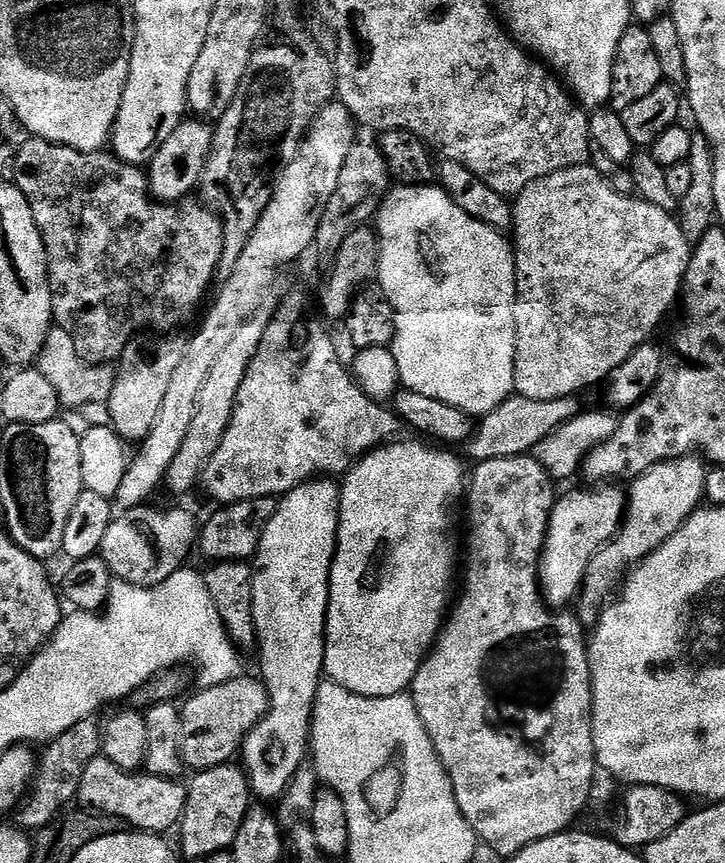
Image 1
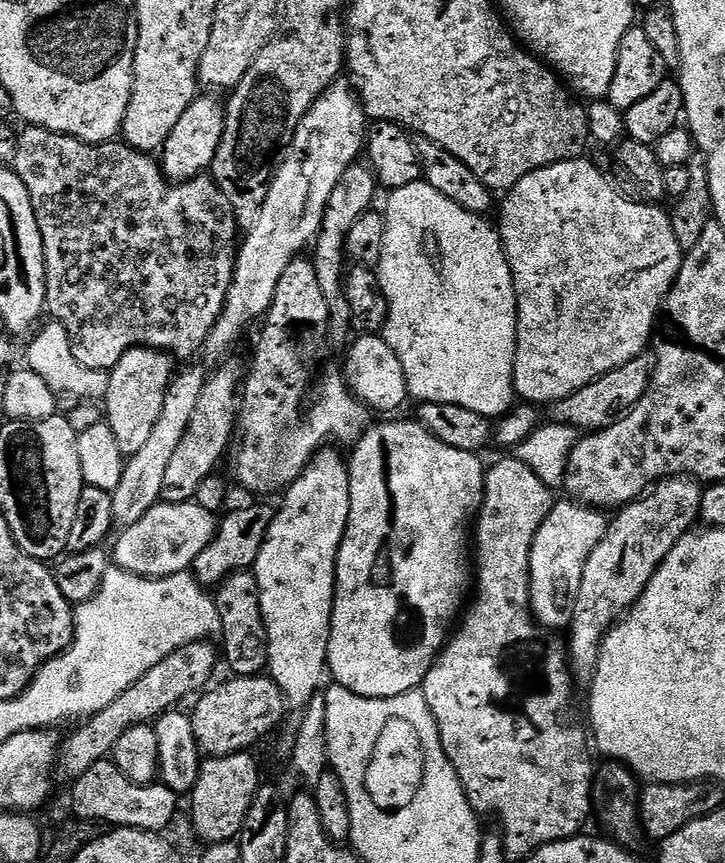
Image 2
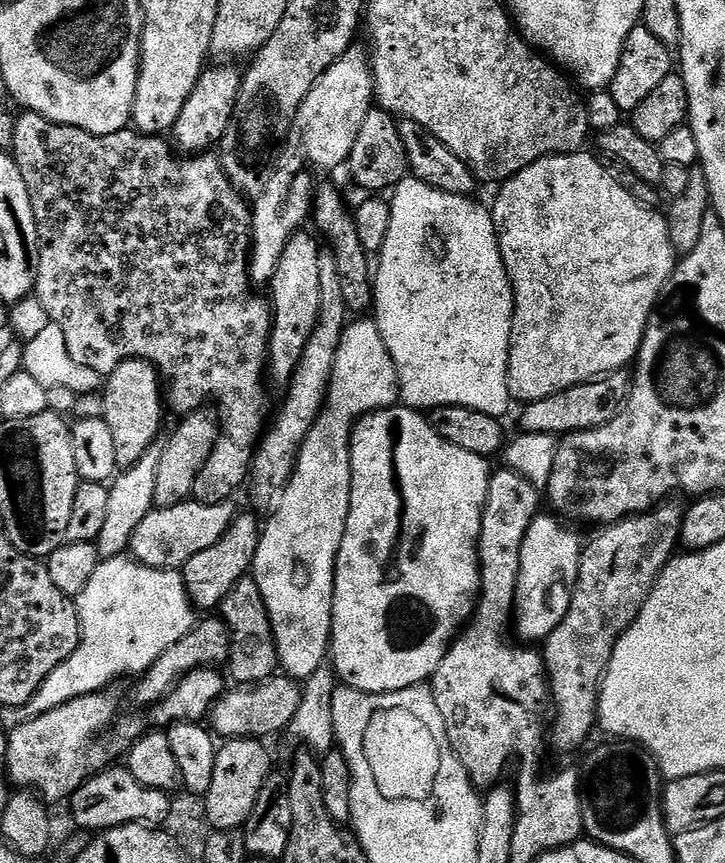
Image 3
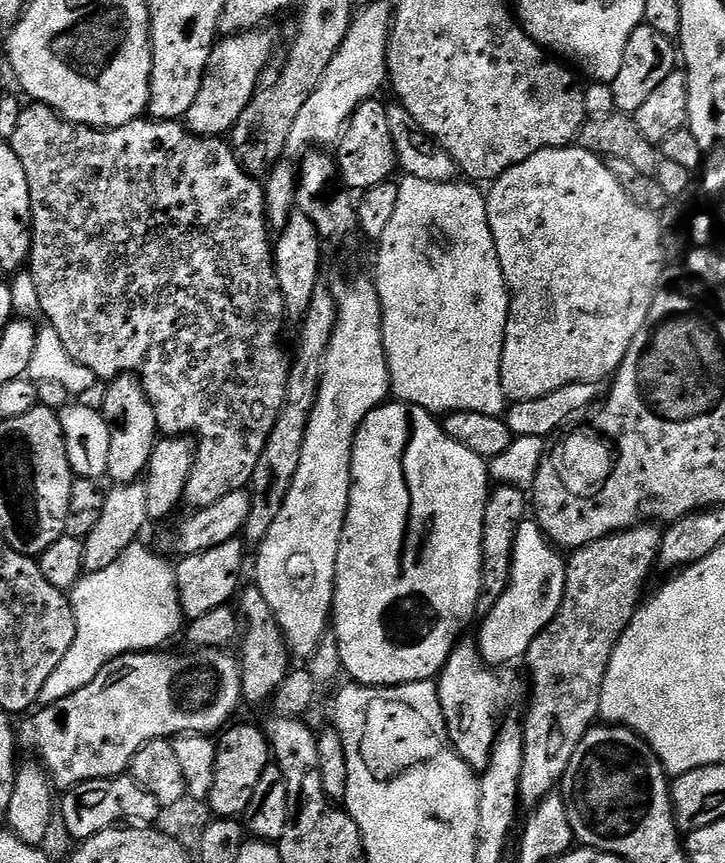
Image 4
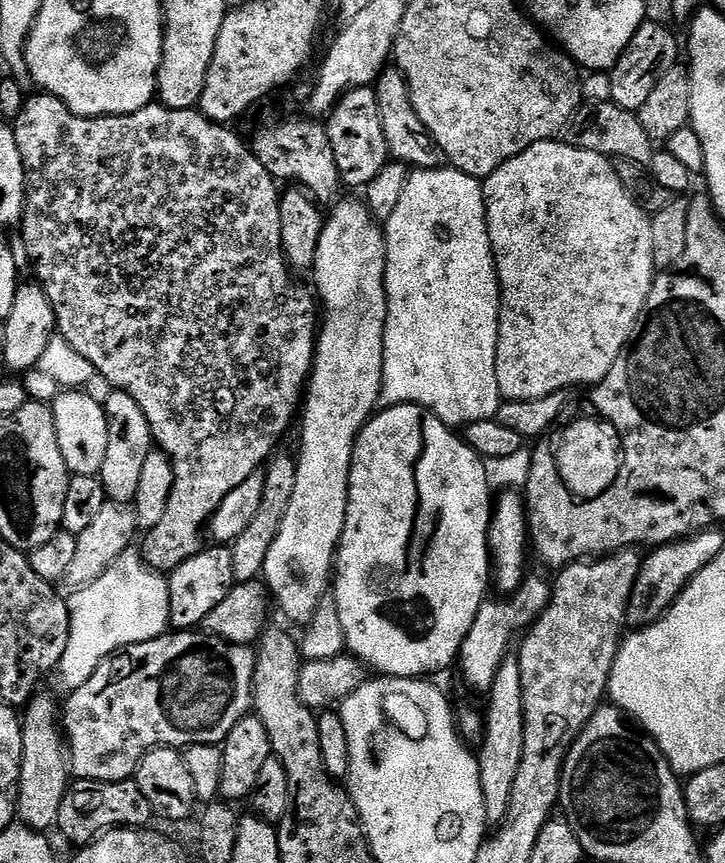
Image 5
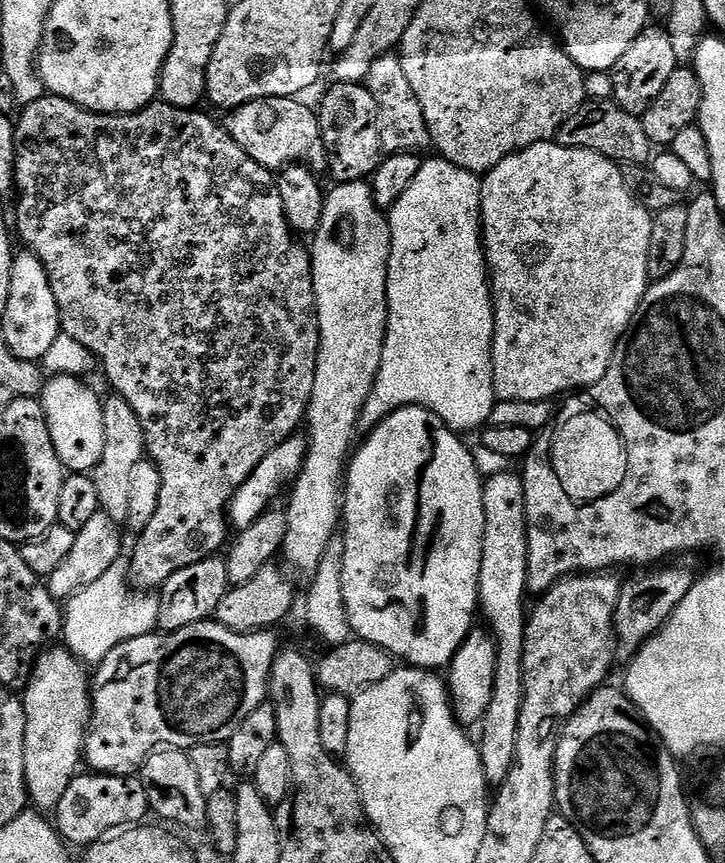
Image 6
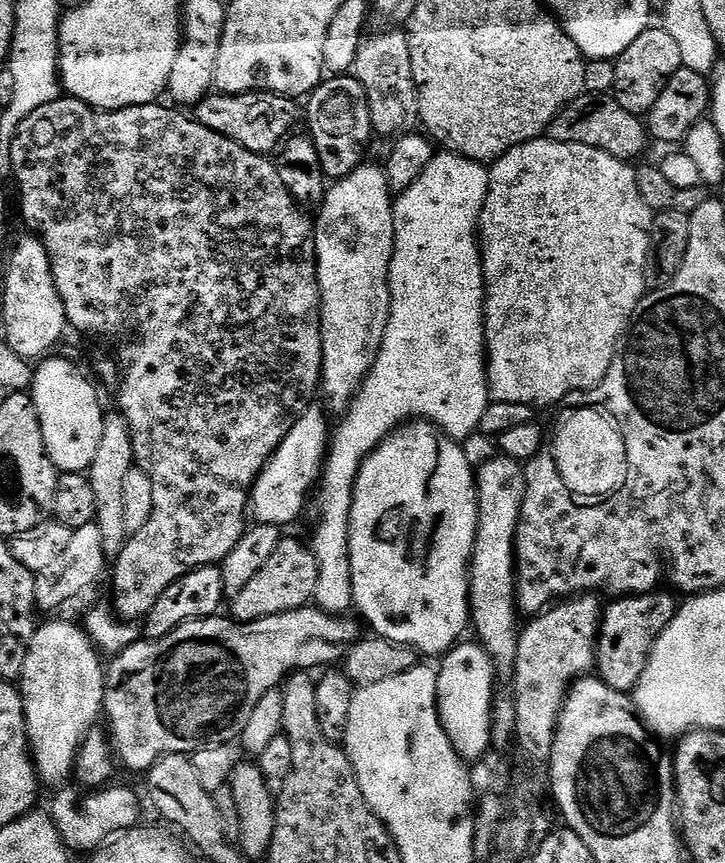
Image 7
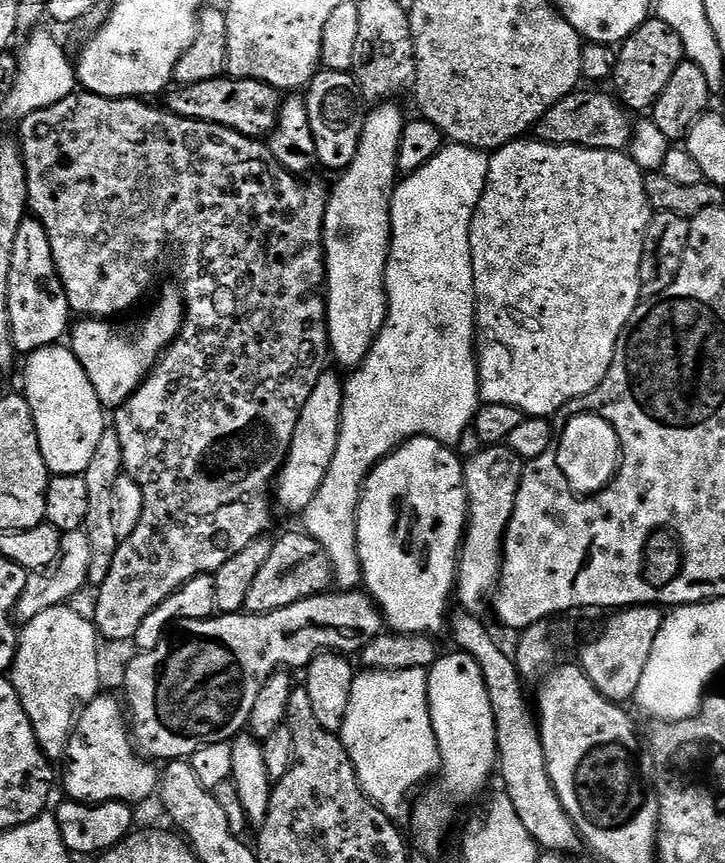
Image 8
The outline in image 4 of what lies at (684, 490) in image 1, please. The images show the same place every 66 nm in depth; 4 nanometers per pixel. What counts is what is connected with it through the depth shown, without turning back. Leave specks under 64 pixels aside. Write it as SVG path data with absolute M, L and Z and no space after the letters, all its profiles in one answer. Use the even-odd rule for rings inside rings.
M655 523L638 524L635 528L625 528L622 532L614 532L606 538L577 548L567 557L566 594L562 598L562 606L554 622L550 622L550 626L546 626L546 630L542 630L542 634L530 642L526 657L528 676L532 679L532 701L528 704L528 717L522 720L524 753L520 803L525 809L535 808L561 787L570 766L570 758L574 758L574 750L578 750L578 742L582 742L582 738L586 738L588 731L597 723L602 682L606 678L614 646L618 646L626 626L630 626L636 609L642 603L640 595L648 584L652 567L657 567L663 537L663 531Z

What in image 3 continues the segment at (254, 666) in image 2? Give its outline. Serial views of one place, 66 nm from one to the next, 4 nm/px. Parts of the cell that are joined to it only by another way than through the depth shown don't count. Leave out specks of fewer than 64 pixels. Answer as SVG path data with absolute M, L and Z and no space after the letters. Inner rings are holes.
M252 575L243 576L238 586L234 586L230 594L226 594L219 606L218 616L227 626L228 637L232 643L226 671L236 679L235 683L251 686L257 682L271 680L277 675L280 659L276 653L272 623L262 602L262 590L258 590L258 582Z

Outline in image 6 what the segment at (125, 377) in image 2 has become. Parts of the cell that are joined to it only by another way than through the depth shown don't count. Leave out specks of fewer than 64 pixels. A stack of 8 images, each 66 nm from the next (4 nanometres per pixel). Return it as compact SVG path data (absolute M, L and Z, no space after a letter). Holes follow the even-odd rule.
M113 394L102 403L102 430L106 430L106 442L92 481L94 486L98 486L100 511L106 513L117 526L124 526L127 525L130 514L130 486L134 466L138 466L138 462L146 458L142 422L138 422L138 414L130 410L130 406L121 396Z

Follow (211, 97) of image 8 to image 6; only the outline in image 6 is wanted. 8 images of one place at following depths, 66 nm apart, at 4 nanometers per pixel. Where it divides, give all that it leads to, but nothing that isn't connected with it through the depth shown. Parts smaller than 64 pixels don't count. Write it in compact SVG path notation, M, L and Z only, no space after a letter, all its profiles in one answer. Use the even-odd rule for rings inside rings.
M294 96L250 100L227 113L227 130L234 142L238 142L238 146L242 146L242 150L246 150L254 162L258 162L258 166L268 168L274 174L294 164L306 164L317 174L327 173L326 146L322 142L322 126L317 109L302 101Z

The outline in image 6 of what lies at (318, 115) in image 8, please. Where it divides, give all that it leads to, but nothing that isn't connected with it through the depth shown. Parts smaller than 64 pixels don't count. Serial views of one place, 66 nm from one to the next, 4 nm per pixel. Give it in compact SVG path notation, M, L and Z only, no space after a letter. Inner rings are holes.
M333 83L333 88L318 103L318 115L322 126L322 142L326 146L329 177L333 176L336 184L349 184L359 180L367 181L380 166L384 147L382 138L378 138L378 102L374 102L374 94L363 83Z

